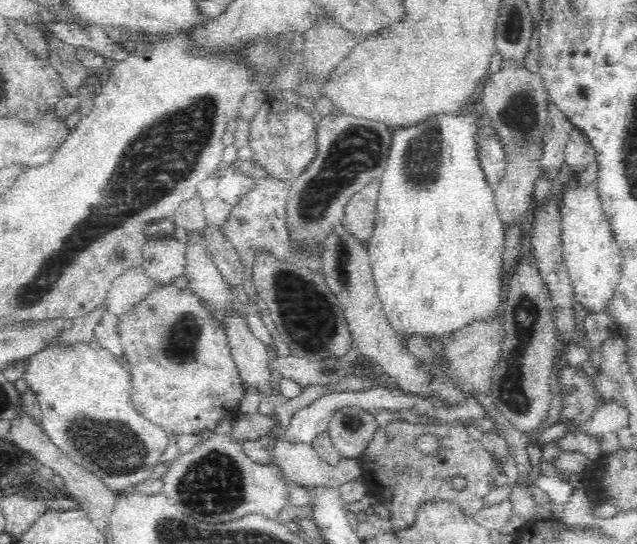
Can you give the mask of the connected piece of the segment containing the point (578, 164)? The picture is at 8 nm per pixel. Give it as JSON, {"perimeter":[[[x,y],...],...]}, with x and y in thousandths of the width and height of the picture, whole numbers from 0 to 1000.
{"perimeter":[[[900,232],[895,239],[887,267],[887,281],[889,301],[904,318],[920,314],[923,303],[937,294],[937,281],[929,261],[926,261],[926,254],[904,232]]]}

